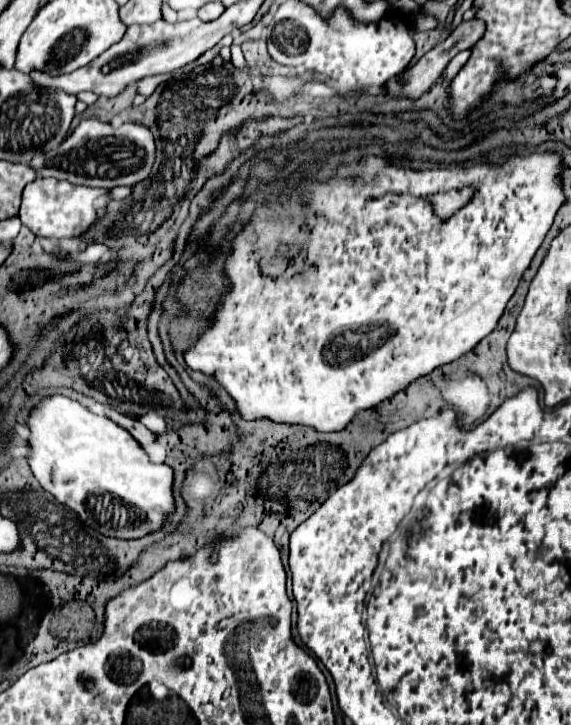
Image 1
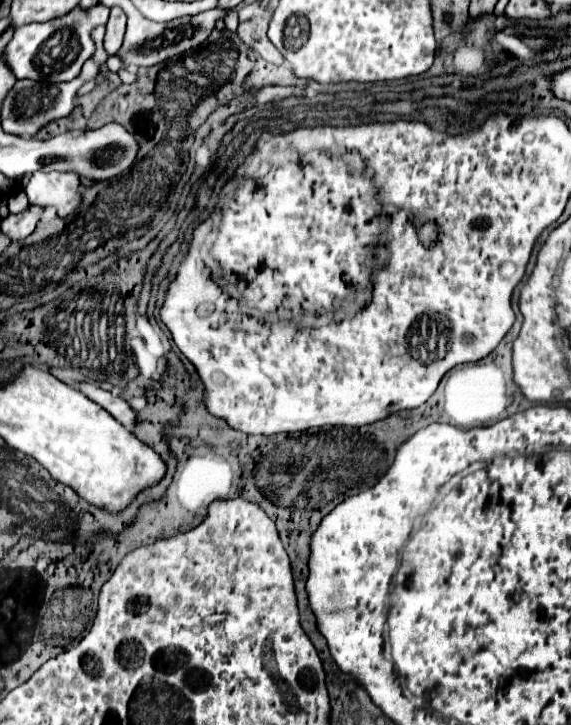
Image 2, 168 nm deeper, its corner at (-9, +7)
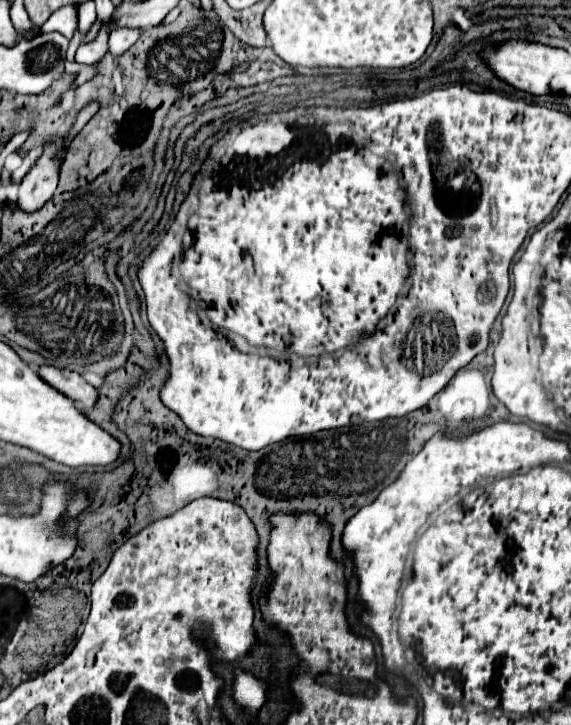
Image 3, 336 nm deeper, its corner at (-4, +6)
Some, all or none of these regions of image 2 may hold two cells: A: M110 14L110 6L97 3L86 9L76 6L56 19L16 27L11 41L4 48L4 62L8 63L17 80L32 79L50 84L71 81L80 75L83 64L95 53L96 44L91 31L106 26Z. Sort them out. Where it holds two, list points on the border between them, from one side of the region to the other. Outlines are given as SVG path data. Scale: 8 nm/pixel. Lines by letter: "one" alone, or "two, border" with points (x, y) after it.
A: one

